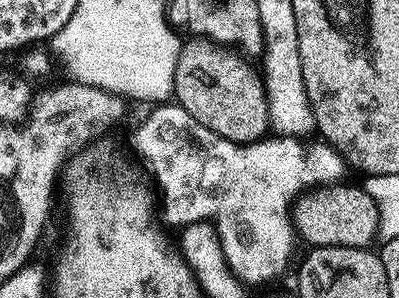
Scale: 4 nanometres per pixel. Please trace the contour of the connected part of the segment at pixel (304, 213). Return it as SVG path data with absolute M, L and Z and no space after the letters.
M336 183L326 187L317 187L312 191L306 192L296 200L293 206L293 224L300 238L308 241L311 247L357 247L366 249L372 244L371 240L379 237L379 212L377 203L367 194L366 188L348 183Z

